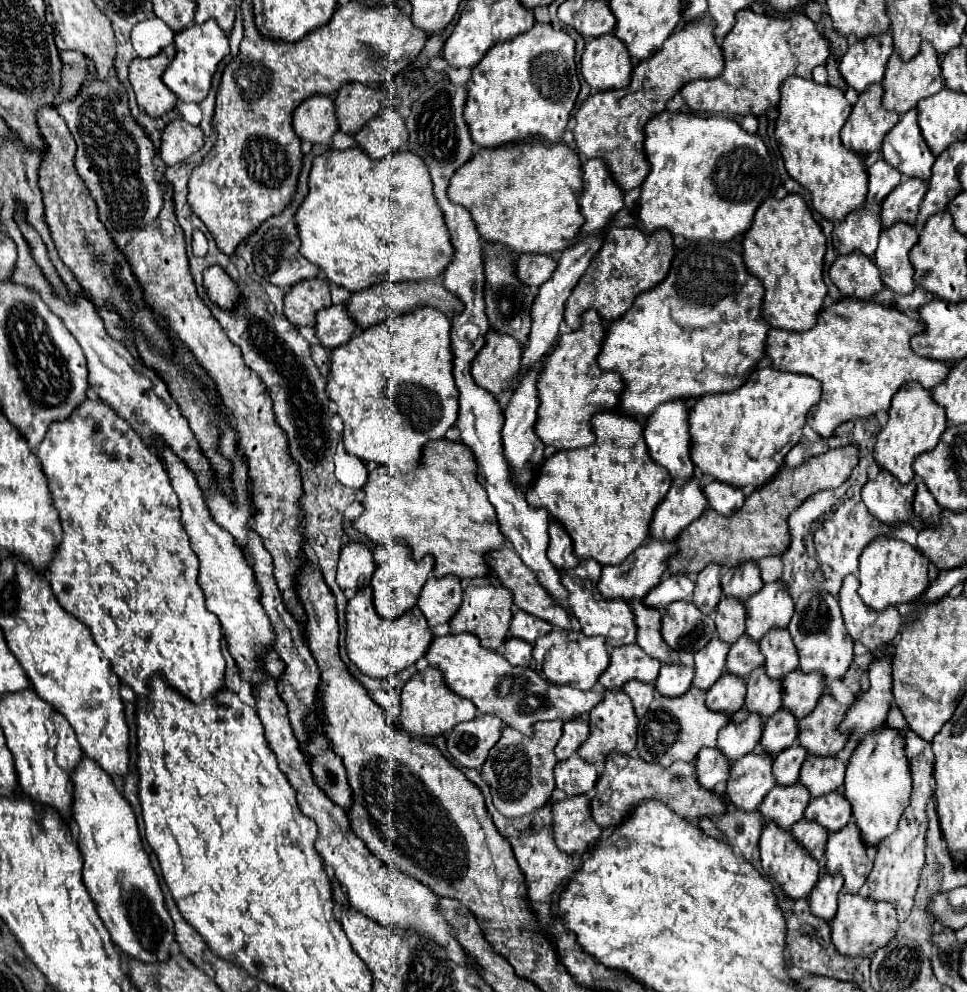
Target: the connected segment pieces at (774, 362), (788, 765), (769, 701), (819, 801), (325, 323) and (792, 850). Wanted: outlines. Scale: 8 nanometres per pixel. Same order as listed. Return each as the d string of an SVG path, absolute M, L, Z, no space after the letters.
M843 299L843 301L837 301L831 307L823 309L817 325L809 331L795 333L795 331L771 329L769 337L767 337L767 357L771 359L771 367L777 371L809 375L823 383L821 401L809 413L807 425L817 435L831 437L833 431L845 421L851 421L857 417L869 417L869 415L875 415L877 411L887 411L891 407L893 395L897 393L897 389L901 385L905 385L909 381L917 381L925 389L933 389L949 375L949 369L951 369L949 363L925 359L925 357L919 357L913 353L909 339L913 335L923 333L923 329L925 329L925 325L921 321L911 319L893 307L883 307L875 301Z
M791 745L773 757L773 775L779 785L793 785L799 781L799 769L807 757L807 749Z
M757 667L747 677L747 697L745 705L747 709L753 709L755 713L761 713L763 719L769 719L777 709L781 709L781 681L771 679L765 673L765 667Z
M833 791L825 797L811 799L811 803L805 809L805 819L821 823L827 831L837 831L845 827L851 819L851 805L845 801L845 795L839 791Z
M339 303L339 305L331 305L327 309L323 309L321 313L317 313L317 337L323 343L323 347L335 349L343 343L347 343L353 333L355 333L357 325L355 319L347 313L347 305Z
M773 821L763 825L761 837L759 837L759 851L761 851L761 865L763 871L781 885L783 893L787 897L799 899L799 897L807 897L811 893L811 889L815 887L817 879L819 879L819 865L815 861L815 857L811 853L805 851L805 847L797 841L793 841L791 831L779 829Z

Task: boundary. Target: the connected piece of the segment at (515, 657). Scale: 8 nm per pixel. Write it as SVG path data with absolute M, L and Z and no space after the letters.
M507 637L503 643L503 655L511 665L529 667L531 665L531 645L519 637Z

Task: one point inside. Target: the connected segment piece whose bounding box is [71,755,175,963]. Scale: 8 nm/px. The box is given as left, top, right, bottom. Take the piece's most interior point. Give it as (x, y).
(117, 873)

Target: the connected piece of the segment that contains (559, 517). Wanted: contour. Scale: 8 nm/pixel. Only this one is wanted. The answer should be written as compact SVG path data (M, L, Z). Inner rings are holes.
M603 411L593 417L593 431L597 441L591 447L557 451L541 469L539 479L527 491L527 501L533 507L549 511L551 519L559 521L573 539L577 559L595 559L599 565L619 565L633 549L641 547L649 535L649 523L657 505L671 487L671 475L665 467L649 457L643 439L643 425L621 411Z

